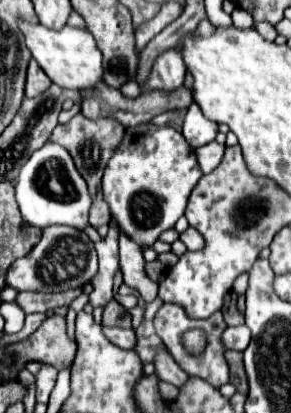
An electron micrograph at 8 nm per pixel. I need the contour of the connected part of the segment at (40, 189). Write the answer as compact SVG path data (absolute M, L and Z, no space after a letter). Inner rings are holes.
M47 142L39 150L31 154L17 176L17 204L23 220L37 228L47 228L53 224L65 224L77 230L85 230L89 226L89 208L91 196L85 180L77 172L73 158L65 148L57 142Z

